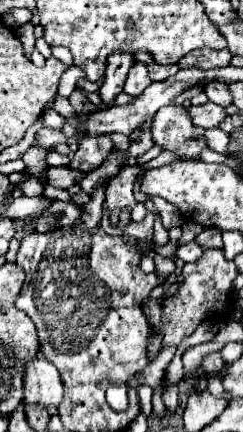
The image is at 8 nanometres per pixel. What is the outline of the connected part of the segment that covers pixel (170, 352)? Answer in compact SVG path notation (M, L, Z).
M175 346L162 349L151 364L148 364L148 366L141 373L130 380L130 385L138 387L144 383L150 386L153 390L159 388L164 371L173 359L176 350L177 348Z

